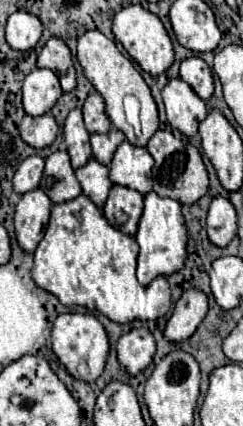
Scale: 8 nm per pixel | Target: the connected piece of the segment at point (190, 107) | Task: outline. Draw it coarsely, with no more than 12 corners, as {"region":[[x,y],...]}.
{"region":[[181,77],[163,87],[169,125],[195,135],[205,101]]}

